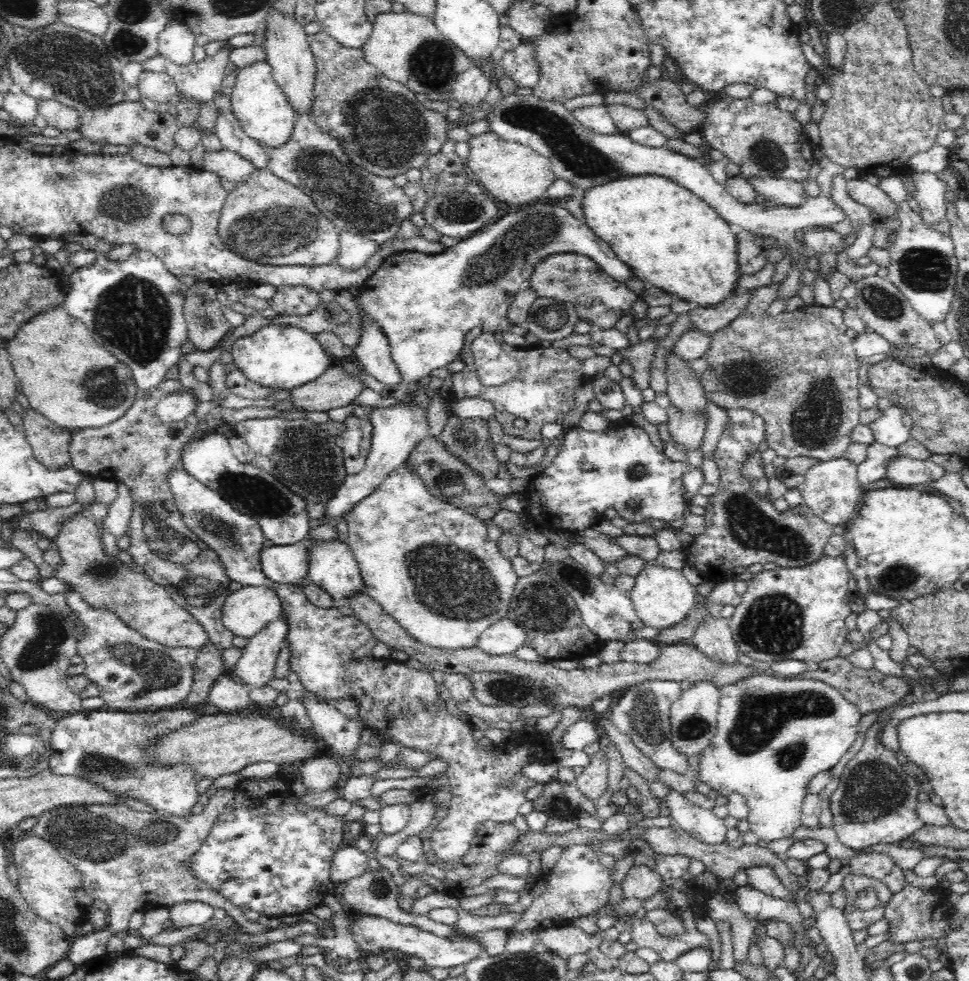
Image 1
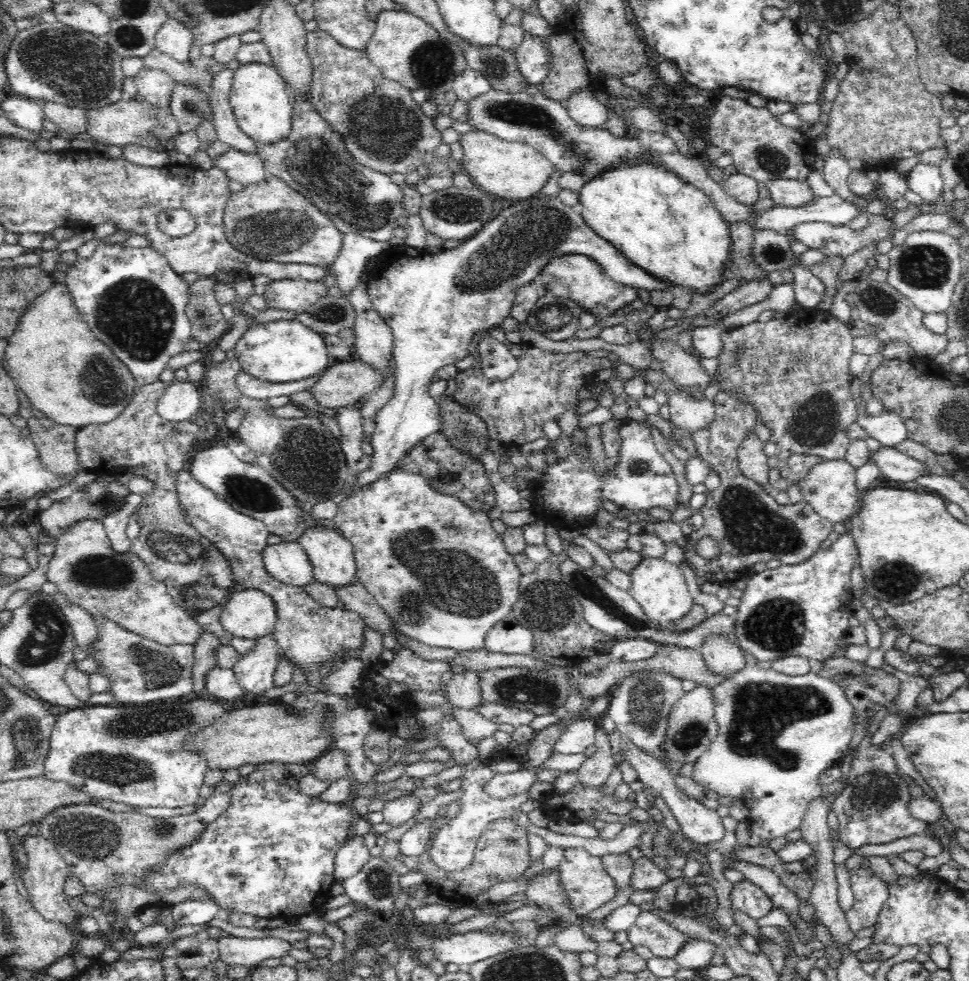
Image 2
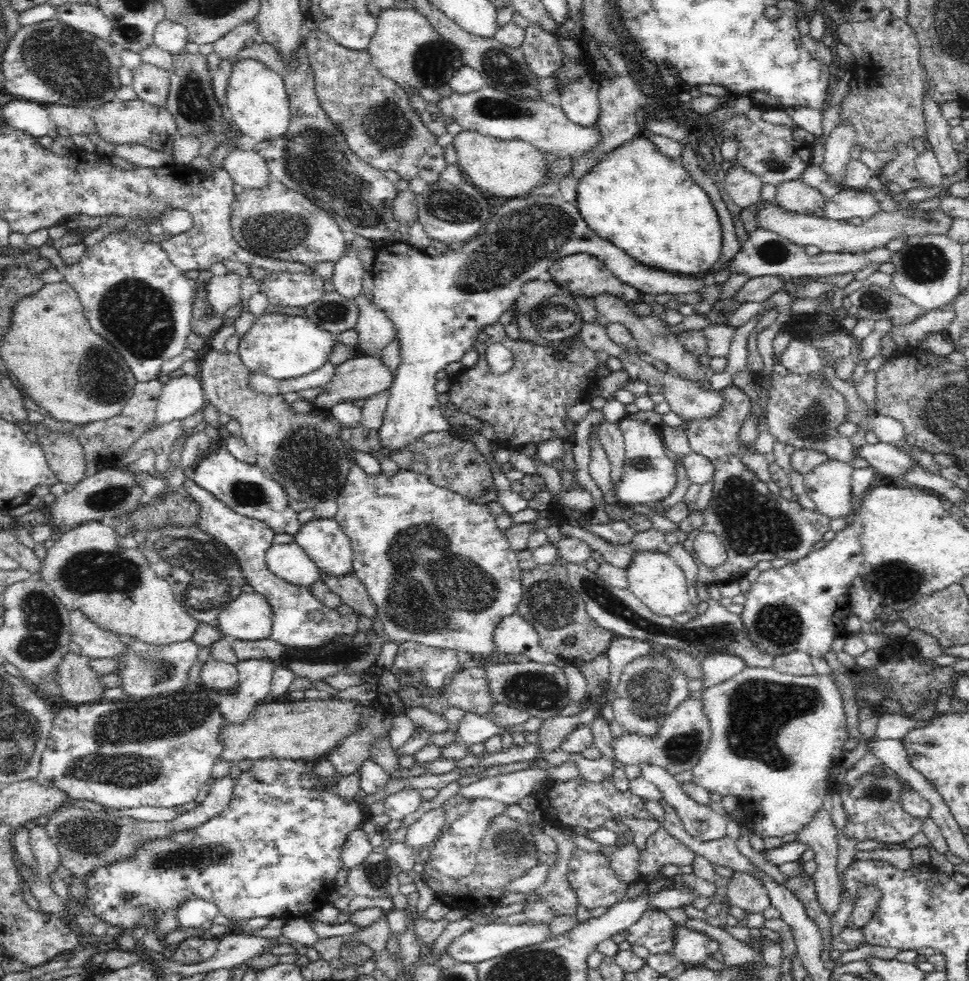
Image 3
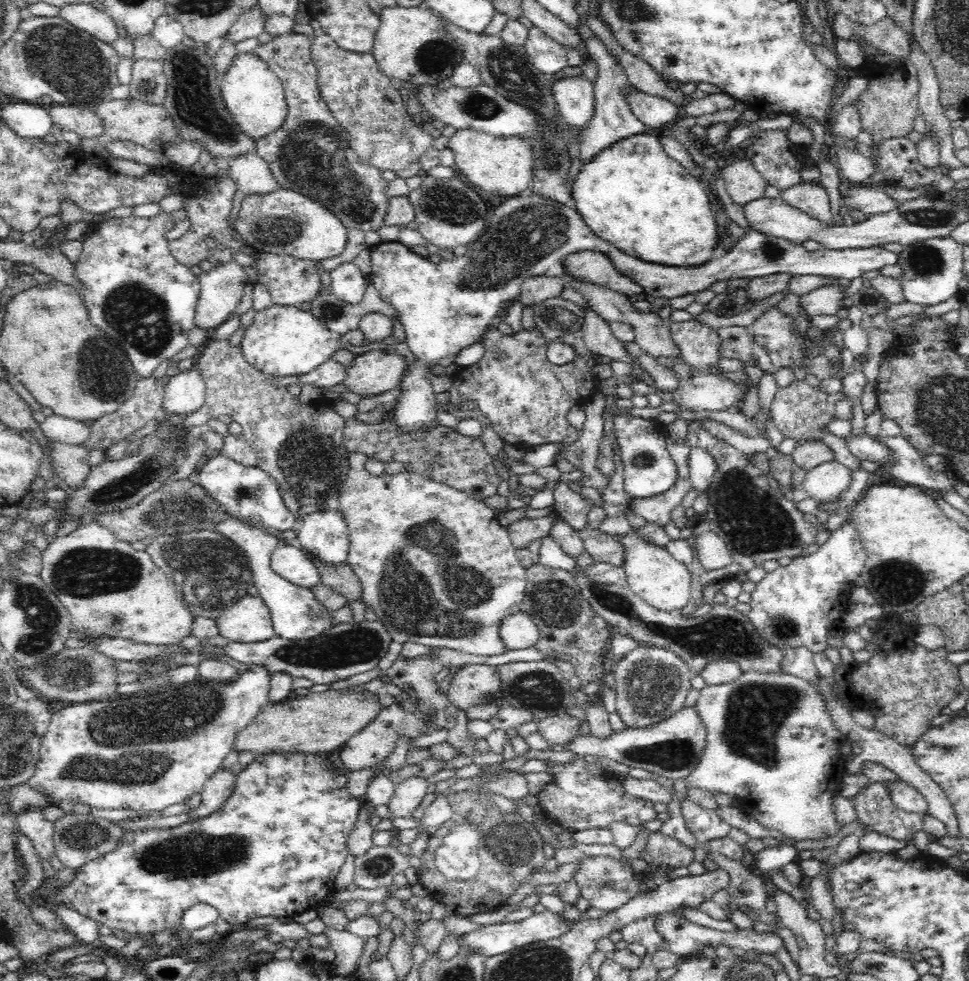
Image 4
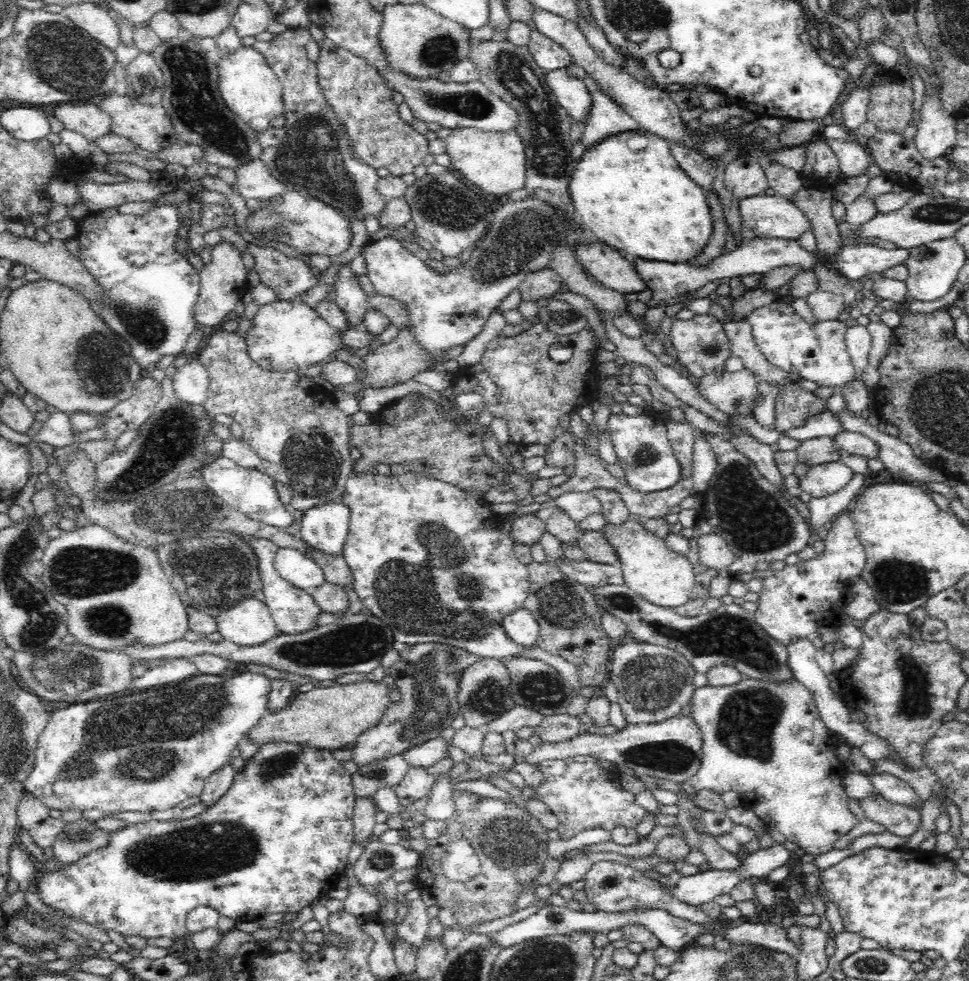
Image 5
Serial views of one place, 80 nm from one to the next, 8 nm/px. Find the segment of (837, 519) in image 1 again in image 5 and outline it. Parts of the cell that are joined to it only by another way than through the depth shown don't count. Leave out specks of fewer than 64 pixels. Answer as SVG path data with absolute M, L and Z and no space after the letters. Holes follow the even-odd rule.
M827 462L811 466L808 472L799 478L804 492L813 498L826 498L844 488L853 477L853 470L844 462Z

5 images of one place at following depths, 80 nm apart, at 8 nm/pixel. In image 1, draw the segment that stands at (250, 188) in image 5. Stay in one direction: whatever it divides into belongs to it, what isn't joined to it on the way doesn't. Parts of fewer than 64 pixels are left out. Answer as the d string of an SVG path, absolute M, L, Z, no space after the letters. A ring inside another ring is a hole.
M223 148L218 152L208 152L206 150L199 169L214 172L220 175L223 180L238 183L250 178L250 174L254 174L254 170L258 168L244 159L244 157Z

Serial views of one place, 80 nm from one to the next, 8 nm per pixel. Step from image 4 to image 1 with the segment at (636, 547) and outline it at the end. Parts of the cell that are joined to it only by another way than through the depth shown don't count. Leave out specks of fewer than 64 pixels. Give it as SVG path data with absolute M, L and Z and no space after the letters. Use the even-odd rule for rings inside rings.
M648 562L634 577L634 580L635 585L627 595L634 605L634 612L638 615L638 620L646 627L654 627L658 630L670 628L684 620L696 602L694 585L688 582L682 570Z

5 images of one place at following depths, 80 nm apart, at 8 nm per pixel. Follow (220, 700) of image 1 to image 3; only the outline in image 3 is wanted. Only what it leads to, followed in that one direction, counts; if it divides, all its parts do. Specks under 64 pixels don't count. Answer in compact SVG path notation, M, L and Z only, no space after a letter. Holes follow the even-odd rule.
M210 658L201 667L199 676L199 684L201 686L218 690L221 697L229 697L230 692L237 685L239 672L235 664L220 662L214 658Z

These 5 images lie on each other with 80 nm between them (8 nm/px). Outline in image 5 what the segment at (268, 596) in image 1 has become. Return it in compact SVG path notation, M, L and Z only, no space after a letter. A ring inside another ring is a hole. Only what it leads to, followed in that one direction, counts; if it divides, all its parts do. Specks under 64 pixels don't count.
M254 597L236 602L215 618L219 633L234 644L254 646L281 635L266 602Z

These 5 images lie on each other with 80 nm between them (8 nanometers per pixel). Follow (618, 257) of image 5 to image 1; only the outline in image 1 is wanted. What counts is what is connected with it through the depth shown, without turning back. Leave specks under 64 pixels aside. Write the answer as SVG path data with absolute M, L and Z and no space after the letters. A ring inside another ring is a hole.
M552 254L543 259L535 268L531 278L523 284L522 290L531 288L539 298L552 298L560 302L574 304L580 320L604 330L614 328L615 324L639 299L625 283L618 282L602 271L592 258L584 254Z

